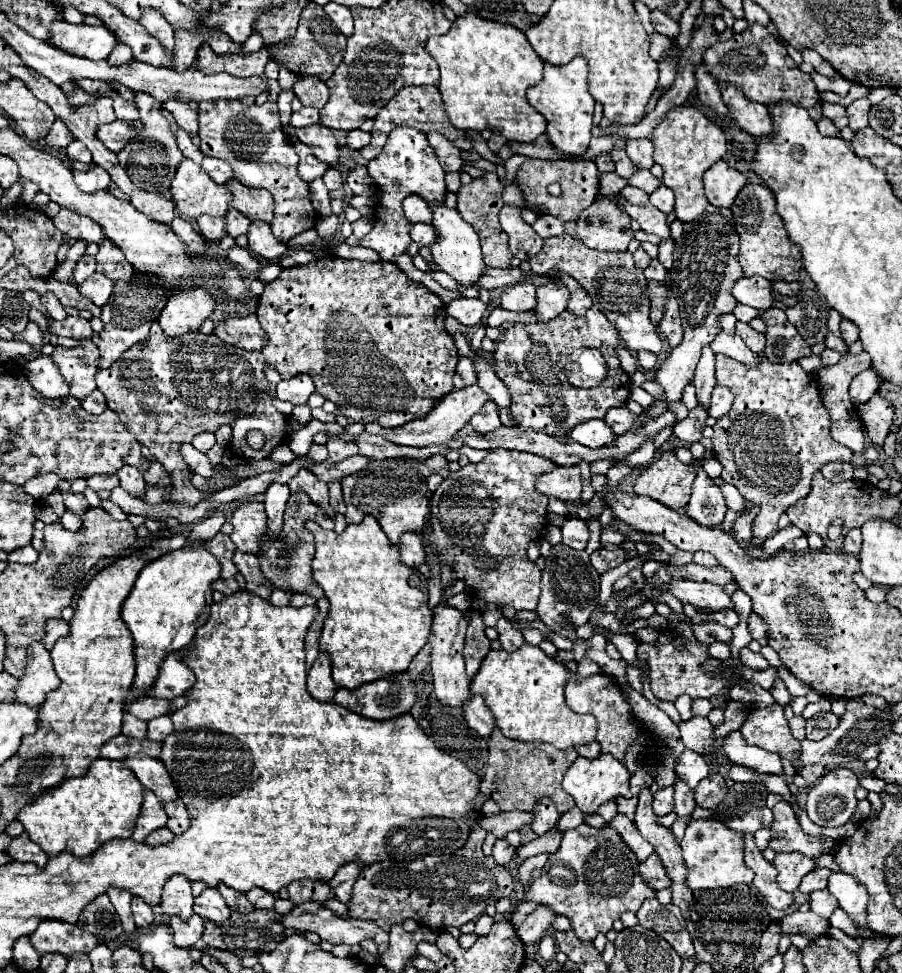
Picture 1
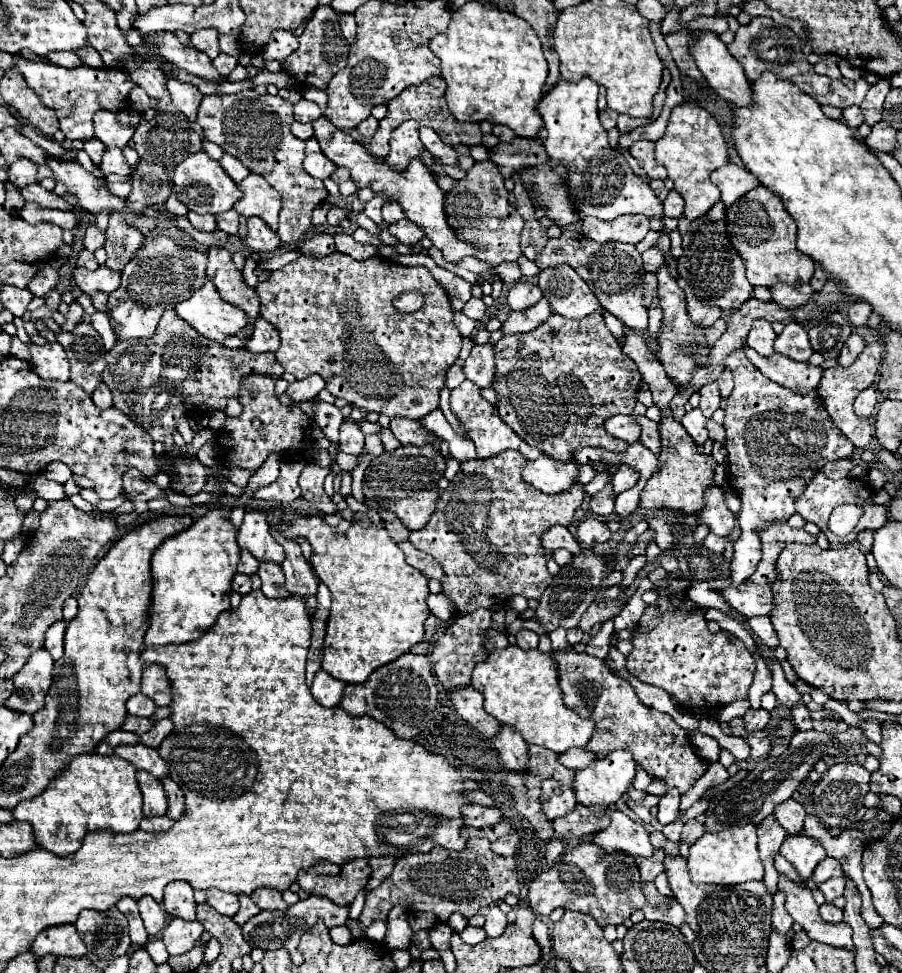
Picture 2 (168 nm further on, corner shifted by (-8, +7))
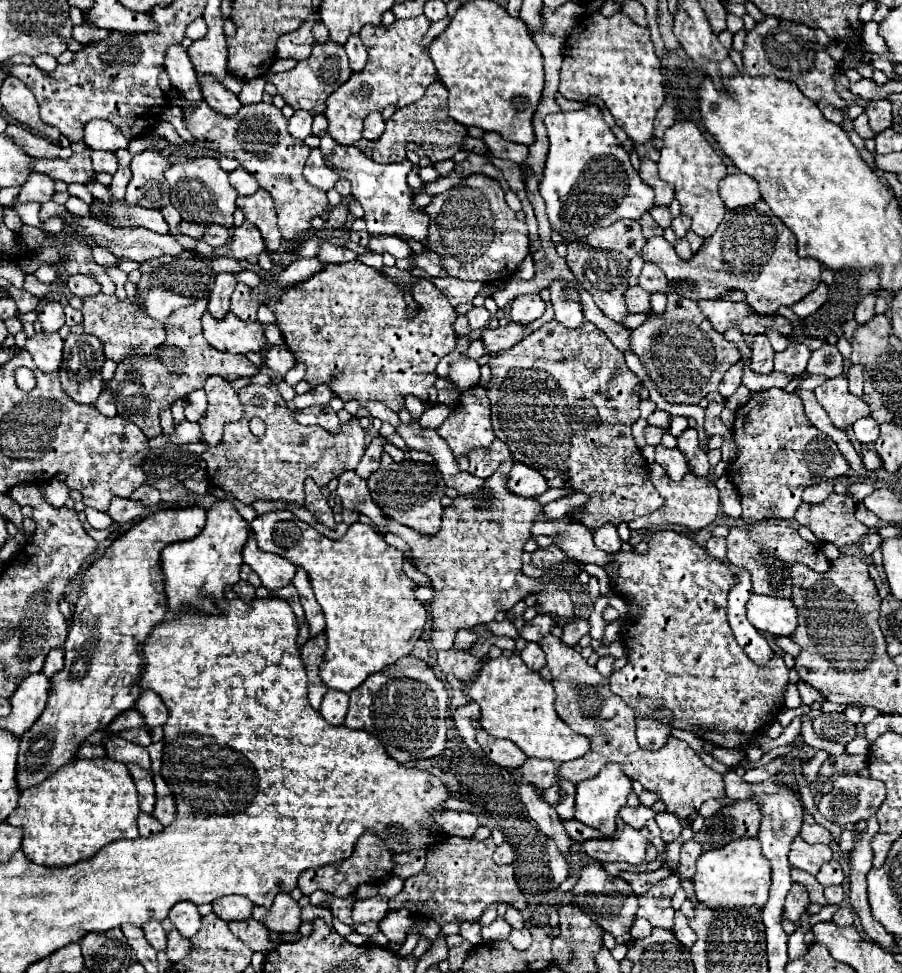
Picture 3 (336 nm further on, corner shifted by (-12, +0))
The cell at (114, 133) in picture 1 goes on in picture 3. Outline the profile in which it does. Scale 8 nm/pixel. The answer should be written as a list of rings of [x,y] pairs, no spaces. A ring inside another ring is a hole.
[[[90,120],[84,128],[84,144],[94,150],[116,152],[120,148],[128,148],[130,140],[108,120]]]

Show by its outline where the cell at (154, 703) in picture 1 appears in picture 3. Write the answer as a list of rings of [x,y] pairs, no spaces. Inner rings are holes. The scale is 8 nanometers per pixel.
[[[132,708],[132,710],[122,712],[122,714],[108,726],[108,730],[110,730],[110,732],[120,732],[120,730],[126,730],[126,728],[142,728],[142,726],[144,726],[144,716],[142,716],[136,708]]]

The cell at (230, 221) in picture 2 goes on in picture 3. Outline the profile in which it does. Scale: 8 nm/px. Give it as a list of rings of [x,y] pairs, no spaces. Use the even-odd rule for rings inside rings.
[[[220,224],[208,226],[208,230],[206,230],[206,234],[204,234],[204,240],[206,240],[212,248],[224,246],[230,238],[232,238],[232,230],[226,228],[226,226],[220,226]]]

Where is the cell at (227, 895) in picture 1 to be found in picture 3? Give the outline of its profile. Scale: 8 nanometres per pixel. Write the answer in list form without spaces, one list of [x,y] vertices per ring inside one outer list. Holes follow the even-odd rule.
[[[248,918],[248,920],[234,920],[230,922],[230,930],[234,932],[234,936],[238,936],[240,940],[244,940],[254,952],[264,952],[264,948],[268,948],[268,930],[262,922]]]

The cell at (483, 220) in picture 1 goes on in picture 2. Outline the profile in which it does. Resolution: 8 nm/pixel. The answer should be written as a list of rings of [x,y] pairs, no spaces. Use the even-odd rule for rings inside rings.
[[[474,163],[474,167],[466,173],[464,179],[454,181],[454,187],[446,193],[444,203],[444,211],[448,213],[448,225],[456,229],[456,235],[464,237],[464,241],[476,241],[476,245],[480,245],[476,259],[496,267],[504,261],[518,261],[518,257],[522,257],[520,231],[524,221],[508,203],[504,179],[494,163]]]

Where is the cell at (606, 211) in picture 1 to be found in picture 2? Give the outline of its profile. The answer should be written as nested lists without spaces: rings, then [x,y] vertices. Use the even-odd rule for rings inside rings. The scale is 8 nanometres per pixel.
[[[622,215],[612,221],[598,221],[596,217],[586,217],[582,221],[582,233],[592,241],[624,241],[636,245],[650,231],[648,217],[640,215]]]

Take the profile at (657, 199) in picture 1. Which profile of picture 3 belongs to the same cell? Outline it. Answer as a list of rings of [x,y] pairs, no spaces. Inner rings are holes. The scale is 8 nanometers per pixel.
[[[680,214],[680,216],[676,216],[676,218],[672,220],[672,230],[676,232],[678,238],[684,238],[684,234],[686,234],[688,228],[690,228],[690,220],[688,220],[686,214]]]

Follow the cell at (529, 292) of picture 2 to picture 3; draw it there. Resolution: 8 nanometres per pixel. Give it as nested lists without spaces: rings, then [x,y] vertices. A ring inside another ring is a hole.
[[[522,294],[514,298],[510,308],[510,318],[520,324],[530,324],[540,318],[546,310],[546,302],[538,294]]]

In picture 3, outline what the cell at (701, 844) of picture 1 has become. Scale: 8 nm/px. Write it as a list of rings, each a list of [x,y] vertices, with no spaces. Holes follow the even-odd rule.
[[[740,838],[722,848],[704,852],[696,862],[694,890],[696,898],[708,908],[758,906],[764,908],[770,888],[770,864],[760,852],[758,838]]]

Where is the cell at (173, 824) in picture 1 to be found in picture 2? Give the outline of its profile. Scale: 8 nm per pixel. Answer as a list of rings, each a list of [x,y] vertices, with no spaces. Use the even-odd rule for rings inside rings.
[[[164,777],[162,785],[164,785],[164,791],[166,791],[166,799],[168,799],[168,813],[166,813],[166,817],[176,821],[180,817],[180,813],[184,813],[182,789],[170,777]]]

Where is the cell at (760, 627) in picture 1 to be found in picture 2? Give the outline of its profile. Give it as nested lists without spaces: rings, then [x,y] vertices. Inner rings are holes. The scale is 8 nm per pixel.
[[[754,617],[754,619],[748,621],[748,625],[750,625],[752,633],[754,633],[764,645],[768,645],[768,647],[772,647],[772,649],[780,645],[780,643],[778,643],[778,637],[776,637],[776,631],[774,631],[774,627],[772,627],[772,623],[770,623],[770,617]]]

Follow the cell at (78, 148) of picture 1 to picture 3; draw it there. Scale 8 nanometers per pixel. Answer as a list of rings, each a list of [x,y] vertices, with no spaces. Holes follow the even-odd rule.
[[[92,150],[92,162],[94,162],[94,172],[114,174],[114,172],[118,170],[118,164],[116,164],[116,156],[114,156],[114,152]]]

